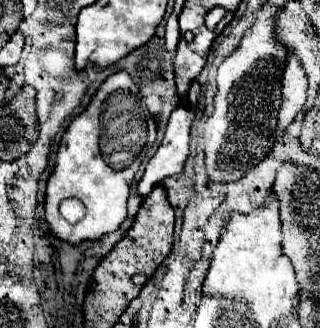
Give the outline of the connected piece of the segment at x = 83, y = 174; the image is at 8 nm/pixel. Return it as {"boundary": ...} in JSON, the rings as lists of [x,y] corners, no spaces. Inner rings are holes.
{"boundary":[[[121,70],[121,72],[115,72],[111,74],[97,90],[97,94],[91,98],[89,106],[77,116],[73,118],[73,122],[69,124],[69,128],[65,130],[63,138],[61,138],[61,144],[59,144],[59,152],[57,152],[57,164],[55,164],[55,170],[53,174],[49,176],[49,182],[47,182],[47,198],[45,198],[45,220],[49,222],[51,226],[51,232],[61,238],[61,240],[67,240],[71,244],[79,244],[83,240],[99,240],[103,234],[107,232],[113,232],[119,228],[119,224],[127,218],[127,200],[129,200],[129,188],[131,188],[131,182],[133,182],[133,176],[139,168],[139,164],[135,162],[137,156],[145,150],[145,136],[143,140],[139,138],[135,142],[135,152],[131,152],[131,160],[133,164],[127,164],[127,158],[125,158],[125,166],[123,170],[117,170],[117,168],[109,168],[107,162],[103,160],[101,156],[101,150],[99,150],[99,116],[101,116],[101,104],[103,100],[115,92],[115,90],[125,90],[125,92],[131,92],[133,94],[133,100],[135,102],[141,102],[141,94],[139,94],[139,88],[133,84],[133,78],[129,76],[129,72]],[[65,198],[79,198],[87,212],[85,212],[85,218],[79,220],[77,224],[69,224],[67,220],[61,218],[59,214],[59,202],[65,200]]]}

